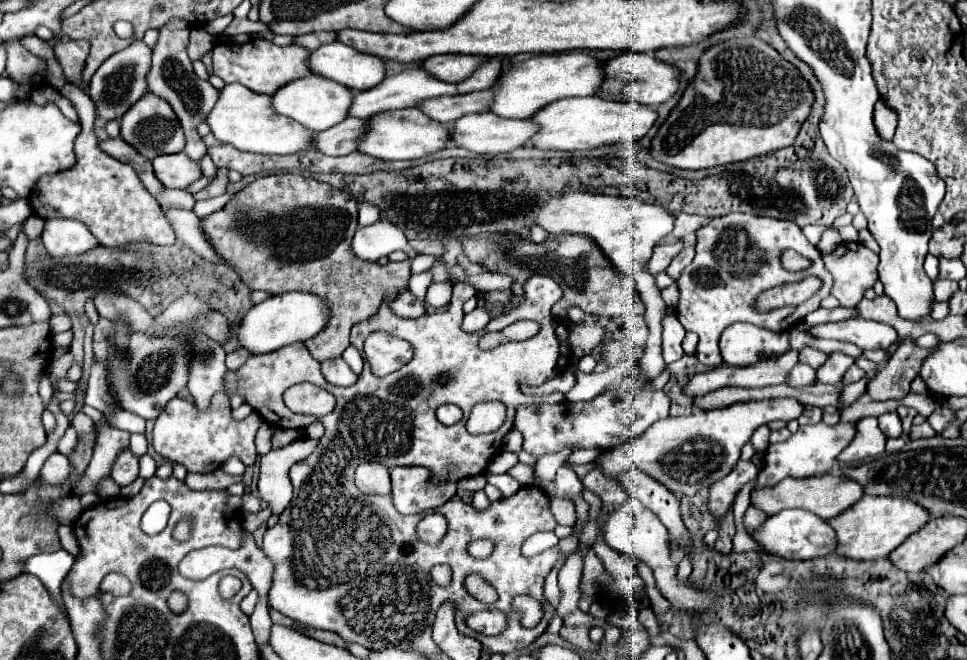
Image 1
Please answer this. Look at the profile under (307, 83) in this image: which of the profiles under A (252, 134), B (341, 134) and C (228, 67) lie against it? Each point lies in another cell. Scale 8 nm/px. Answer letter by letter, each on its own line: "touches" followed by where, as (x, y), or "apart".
A: touches (288, 117)
B: touches (329, 127)
C: touches (291, 81)

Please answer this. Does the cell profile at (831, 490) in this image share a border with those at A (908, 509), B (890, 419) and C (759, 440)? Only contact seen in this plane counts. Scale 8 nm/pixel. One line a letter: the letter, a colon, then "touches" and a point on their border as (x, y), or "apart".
A: touches (846, 509)
B: apart
C: apart

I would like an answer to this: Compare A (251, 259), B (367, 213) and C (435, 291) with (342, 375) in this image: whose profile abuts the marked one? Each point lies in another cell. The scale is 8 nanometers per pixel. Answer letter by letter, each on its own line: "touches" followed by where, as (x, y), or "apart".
A: touches (330, 359)
B: apart
C: apart

